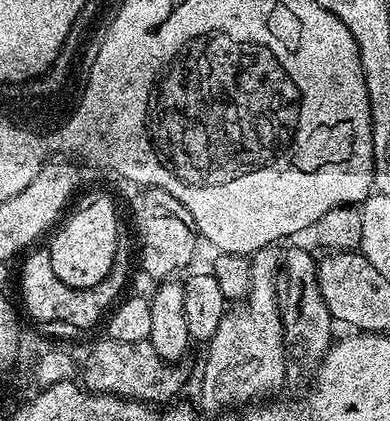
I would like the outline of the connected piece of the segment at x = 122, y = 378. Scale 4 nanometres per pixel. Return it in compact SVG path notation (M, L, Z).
M103 339L96 342L80 363L80 381L83 388L93 393L108 393L125 400L144 404L169 404L183 387L188 375L182 365L167 365L154 351L149 340L117 341Z

